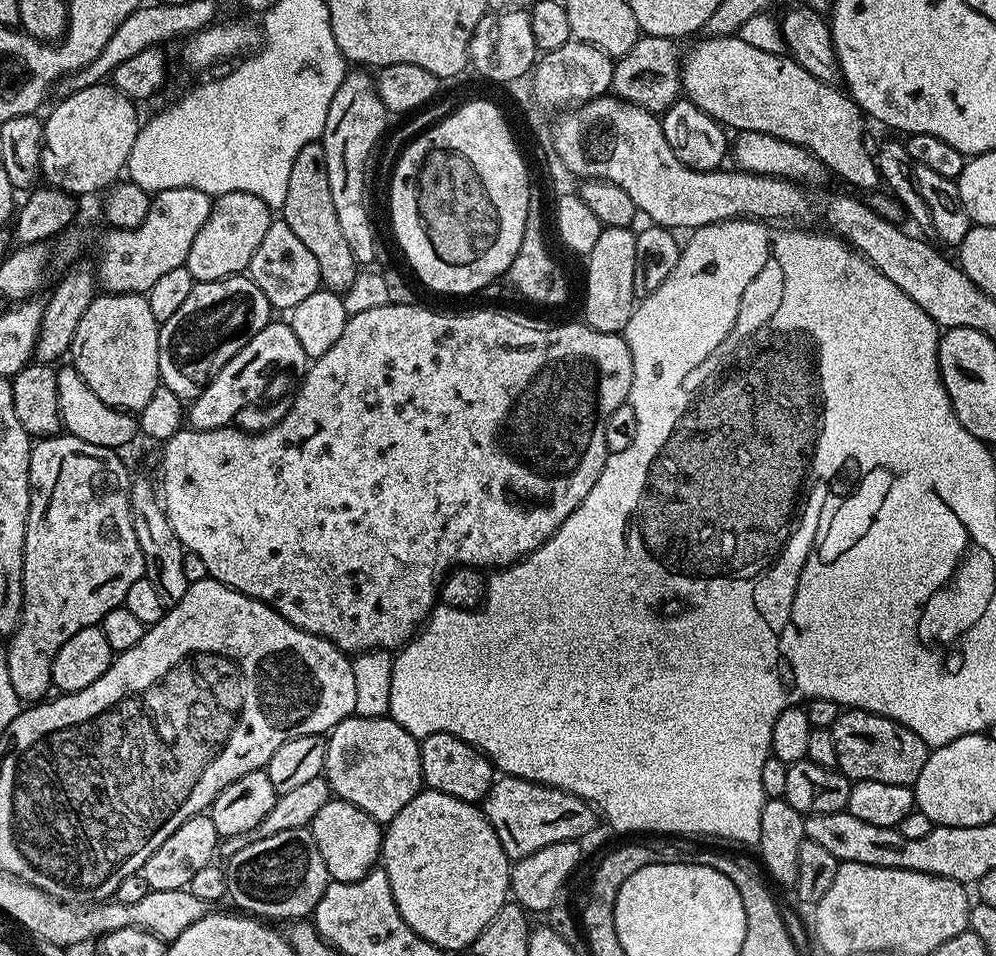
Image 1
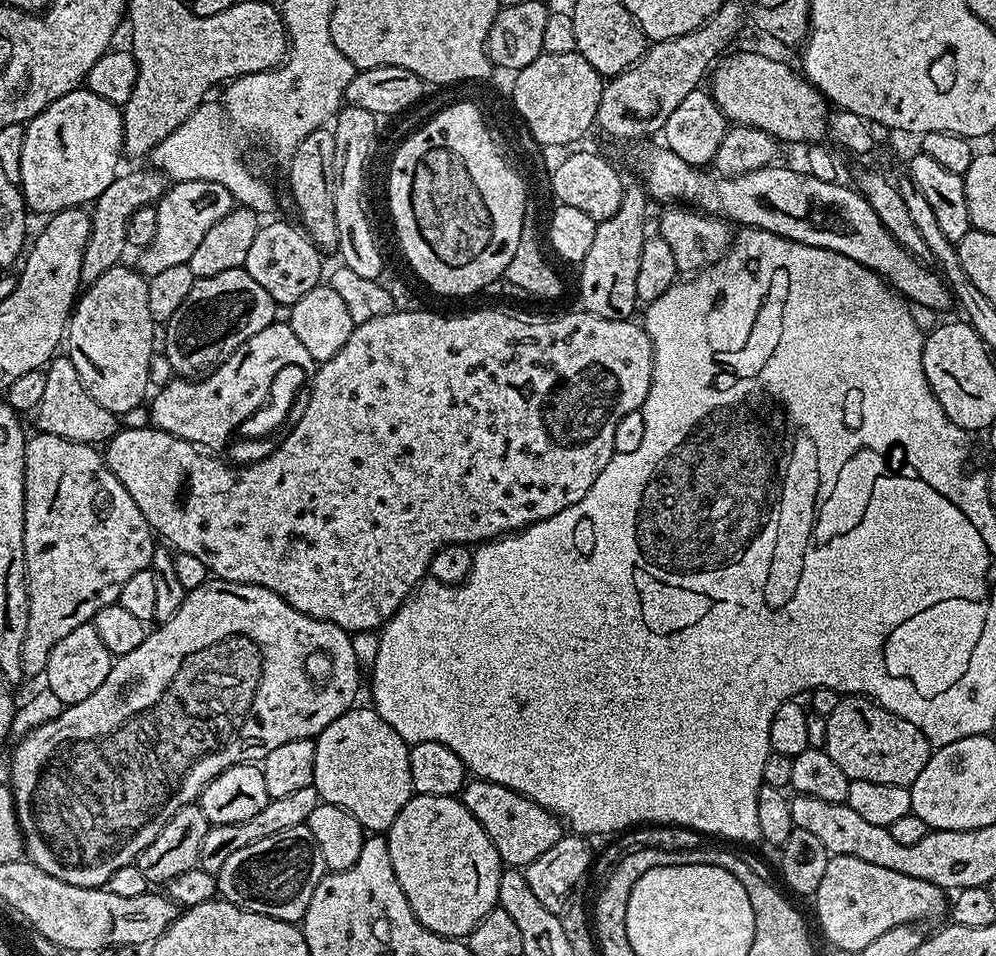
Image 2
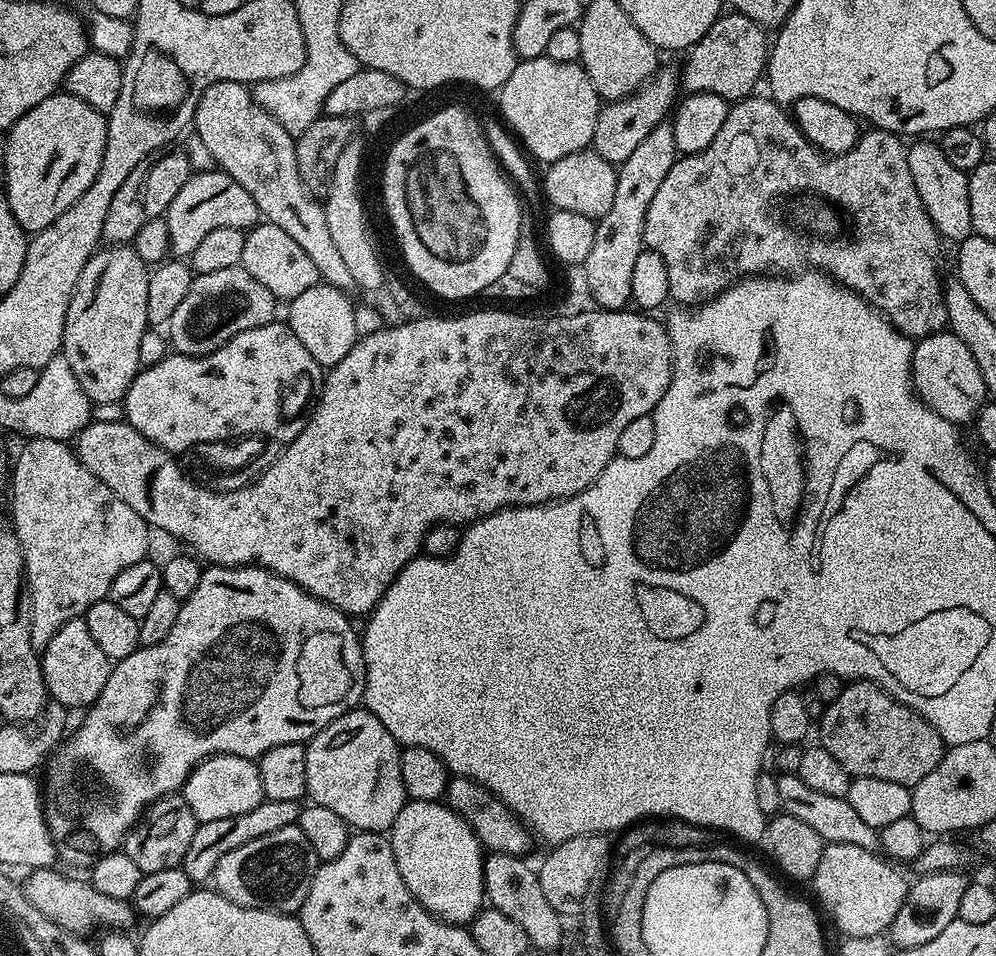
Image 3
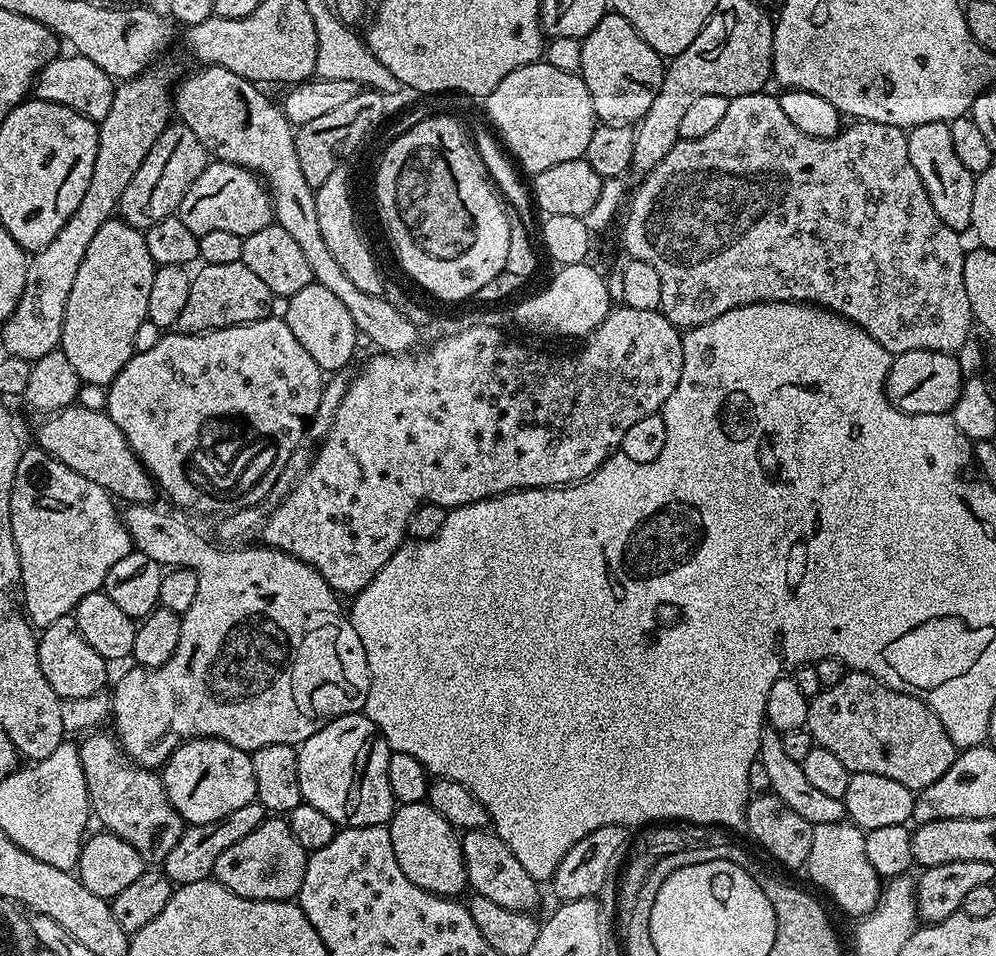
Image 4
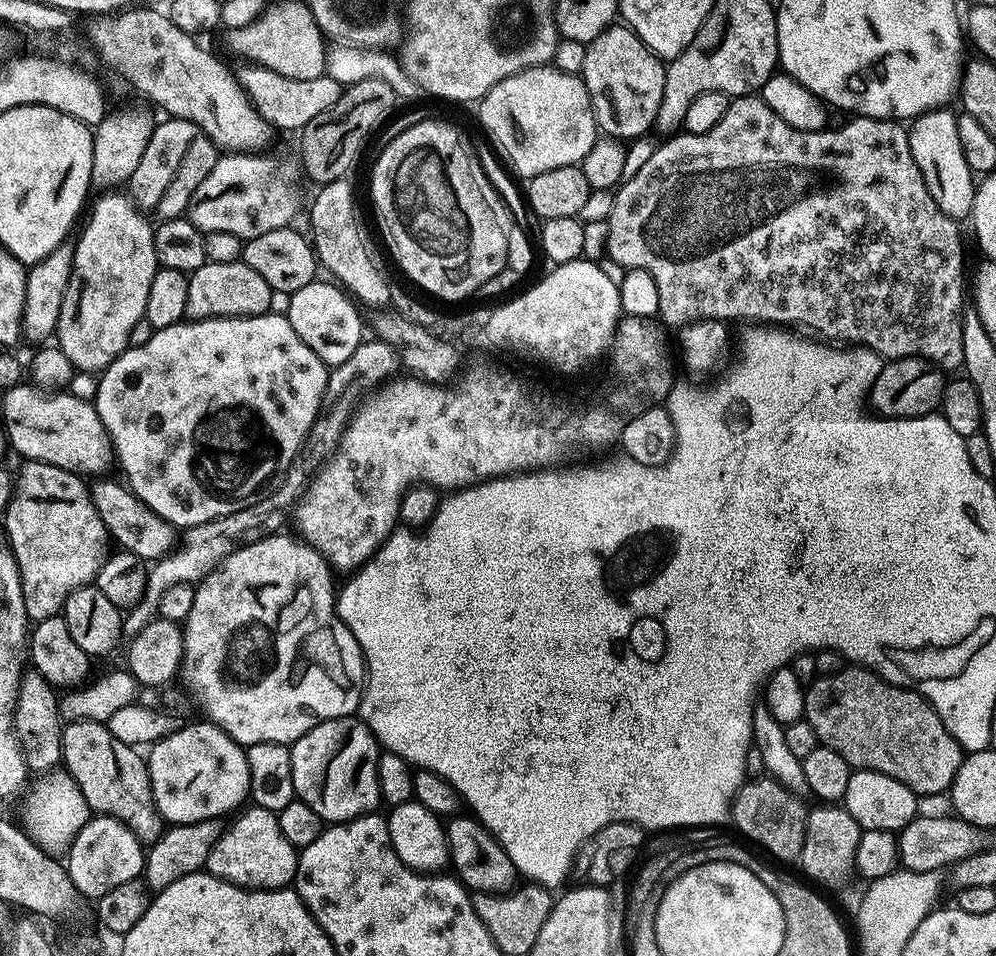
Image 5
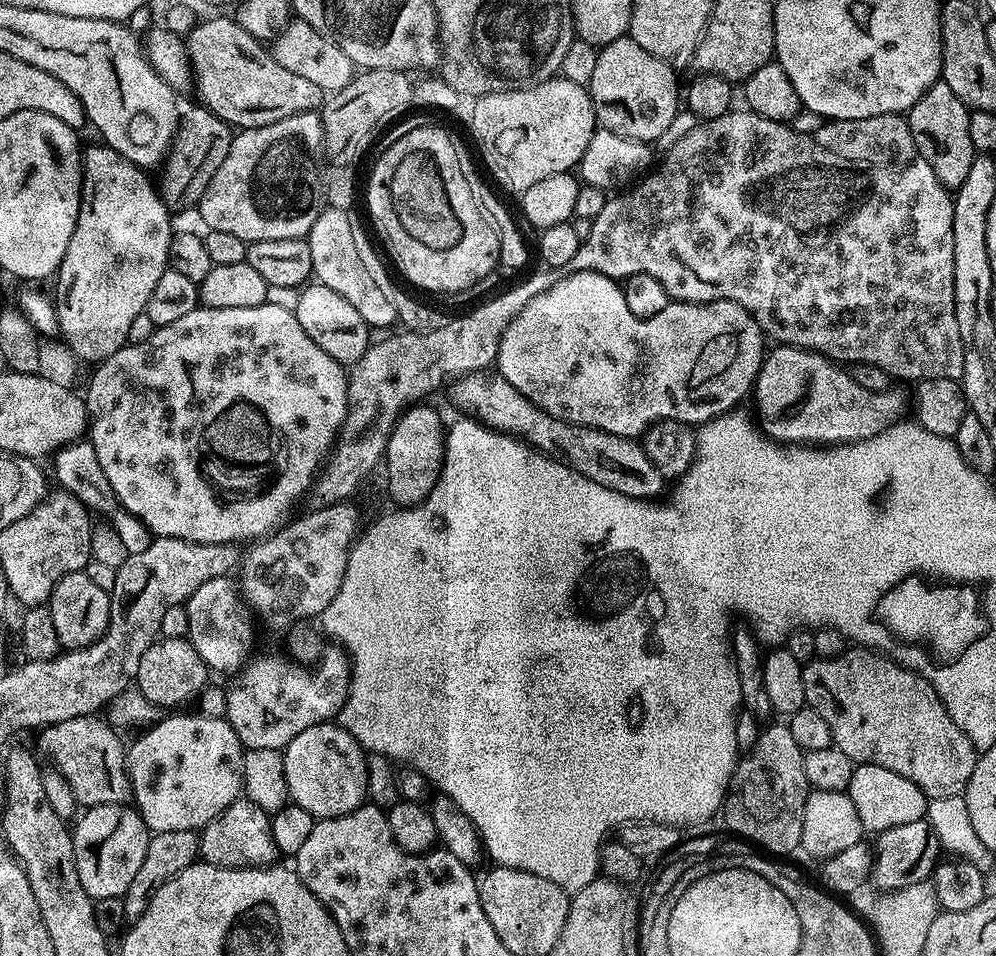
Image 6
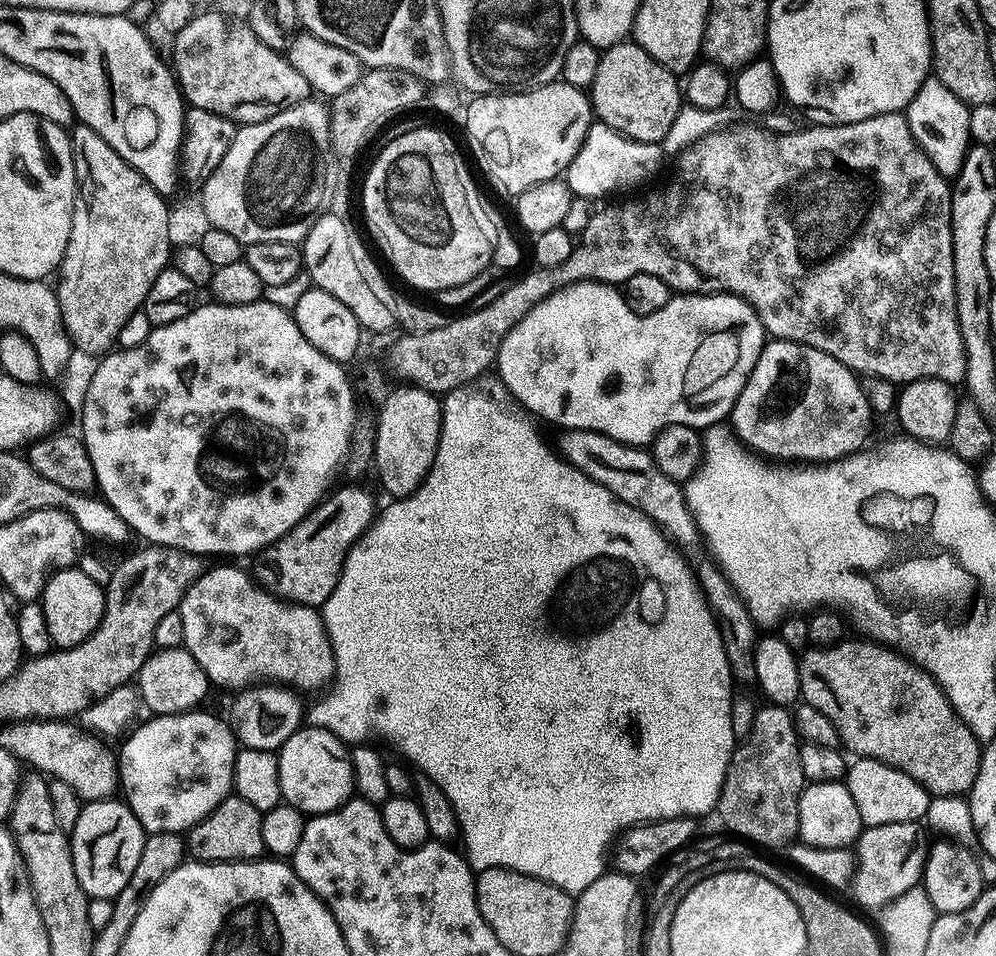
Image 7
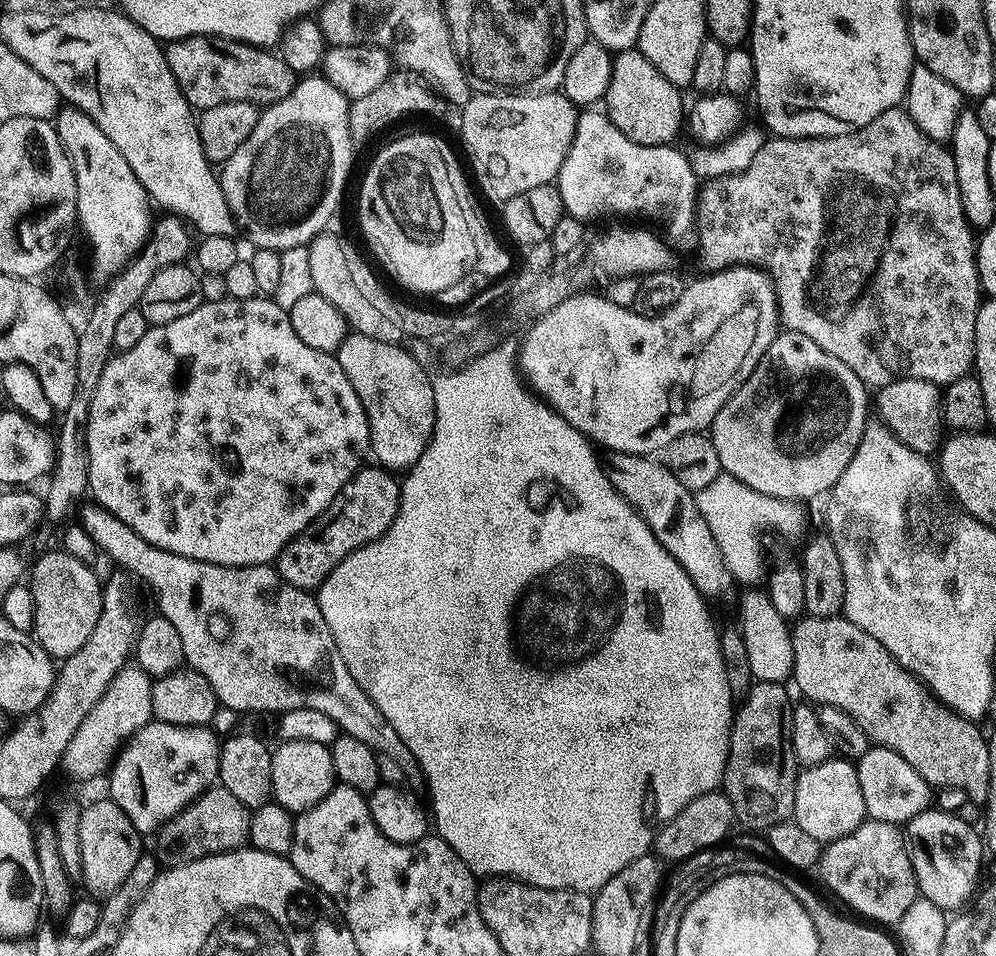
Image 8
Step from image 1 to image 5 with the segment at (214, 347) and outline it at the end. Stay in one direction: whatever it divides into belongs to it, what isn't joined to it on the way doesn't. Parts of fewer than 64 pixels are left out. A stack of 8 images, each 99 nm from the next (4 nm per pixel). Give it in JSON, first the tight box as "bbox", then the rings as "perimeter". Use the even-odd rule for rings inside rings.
{"bbox":[186,259,273,320],"perimeter":[[[243,259],[234,262],[206,262],[188,276],[186,317],[188,320],[217,320],[219,316],[263,316],[273,307],[272,299],[272,288],[266,286],[264,279],[255,270],[250,270],[250,266],[246,266]]]}

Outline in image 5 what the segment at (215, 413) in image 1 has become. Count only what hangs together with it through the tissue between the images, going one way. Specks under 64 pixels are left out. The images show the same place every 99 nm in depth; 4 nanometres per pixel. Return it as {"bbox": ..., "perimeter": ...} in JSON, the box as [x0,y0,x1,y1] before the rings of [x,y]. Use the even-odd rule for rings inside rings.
{"bbox":[94,310,329,530],"perimeter":[[[269,310],[263,316],[219,316],[217,320],[188,320],[174,326],[155,329],[151,333],[152,337],[145,344],[133,343],[119,358],[110,362],[108,368],[99,373],[94,403],[98,418],[102,418],[102,426],[112,439],[115,463],[118,468],[120,464],[121,470],[124,471],[123,479],[126,481],[127,487],[131,488],[132,493],[143,504],[150,506],[150,510],[154,510],[154,514],[158,514],[167,524],[177,530],[192,528],[200,523],[228,515],[228,508],[220,508],[220,504],[216,504],[216,500],[208,500],[208,496],[204,496],[204,492],[200,492],[200,488],[196,488],[198,468],[194,461],[197,457],[192,453],[192,448],[196,443],[194,437],[188,433],[188,429],[190,426],[200,426],[200,416],[204,416],[204,412],[208,412],[208,408],[216,408],[216,404],[232,404],[232,400],[252,400],[252,404],[256,404],[256,408],[260,408],[260,412],[264,412],[264,424],[274,426],[276,432],[280,432],[280,444],[284,444],[284,448],[288,448],[288,457],[293,461],[299,457],[300,448],[308,439],[308,432],[316,422],[324,392],[327,390],[329,365],[324,364],[322,358],[318,358],[318,354],[314,354],[314,350],[310,350],[310,346],[306,346],[306,342],[302,342],[302,338],[298,338],[294,326],[290,326],[287,315],[275,316],[274,313],[275,311]]]}

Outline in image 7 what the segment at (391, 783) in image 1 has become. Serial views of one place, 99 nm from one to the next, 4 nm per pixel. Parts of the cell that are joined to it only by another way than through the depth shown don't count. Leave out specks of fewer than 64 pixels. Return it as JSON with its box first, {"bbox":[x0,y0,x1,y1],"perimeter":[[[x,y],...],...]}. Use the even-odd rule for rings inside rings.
{"bbox":[278,726,354,814],"perimeter":[[[309,726],[297,728],[278,749],[278,782],[283,803],[292,804],[299,812],[319,814],[341,808],[354,792],[352,759],[345,741],[330,730]]]}

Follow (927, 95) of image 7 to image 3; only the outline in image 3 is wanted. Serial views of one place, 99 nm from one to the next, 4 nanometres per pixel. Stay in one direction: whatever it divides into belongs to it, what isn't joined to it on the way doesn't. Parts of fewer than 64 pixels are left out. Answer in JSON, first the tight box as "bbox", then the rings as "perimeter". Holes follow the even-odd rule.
{"bbox":[907,138,973,242],"perimeter":[[[920,138],[907,145],[910,162],[910,178],[914,178],[914,186],[918,190],[918,198],[922,198],[922,206],[926,214],[930,214],[930,222],[934,222],[937,232],[945,241],[959,242],[973,235],[970,218],[970,190],[968,189],[968,173],[958,170],[942,154],[939,143],[932,144],[928,138]]]}

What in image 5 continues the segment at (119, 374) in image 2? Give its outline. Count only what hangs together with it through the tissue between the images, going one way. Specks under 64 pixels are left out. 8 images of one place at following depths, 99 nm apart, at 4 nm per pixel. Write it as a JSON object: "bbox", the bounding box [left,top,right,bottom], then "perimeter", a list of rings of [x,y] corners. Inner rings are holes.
{"bbox":[54,190,158,374],"perimeter":[[[108,190],[105,196],[100,196],[96,201],[93,199],[90,204],[90,211],[87,213],[86,219],[83,221],[82,227],[79,229],[80,237],[74,240],[74,247],[72,250],[72,273],[70,274],[70,282],[66,286],[66,294],[62,298],[62,310],[58,314],[58,322],[56,323],[56,330],[54,333],[55,343],[66,354],[66,358],[70,358],[73,369],[81,372],[91,372],[93,374],[99,374],[104,371],[105,368],[110,366],[110,362],[114,362],[119,356],[123,354],[125,350],[133,343],[134,337],[132,337],[132,331],[135,330],[139,324],[142,324],[144,320],[144,311],[146,310],[146,298],[150,294],[150,282],[154,282],[154,274],[158,267],[156,262],[156,246],[155,238],[156,233],[154,231],[153,221],[148,221],[143,211],[138,207],[136,201],[131,195],[118,192],[120,190]]]}

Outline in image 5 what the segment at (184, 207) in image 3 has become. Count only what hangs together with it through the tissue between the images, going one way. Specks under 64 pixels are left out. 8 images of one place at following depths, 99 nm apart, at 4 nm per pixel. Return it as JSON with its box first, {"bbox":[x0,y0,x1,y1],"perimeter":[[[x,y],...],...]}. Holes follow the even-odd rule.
{"bbox":[186,150,304,240],"perimeter":[[[236,150],[231,154],[224,154],[217,159],[214,170],[210,170],[210,174],[206,174],[206,178],[202,178],[202,186],[198,186],[198,190],[194,190],[192,201],[188,204],[188,211],[186,213],[187,219],[192,221],[192,225],[199,228],[201,232],[207,234],[209,232],[225,232],[226,234],[234,234],[240,237],[241,240],[249,240],[258,234],[266,234],[269,230],[278,230],[279,228],[289,227],[293,223],[292,220],[300,212],[300,203],[304,200],[304,188],[300,185],[300,176],[302,180],[302,161],[299,155],[288,152],[280,152],[277,156],[256,156],[260,154],[253,154],[248,150]]]}

